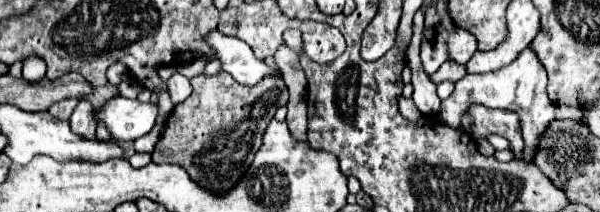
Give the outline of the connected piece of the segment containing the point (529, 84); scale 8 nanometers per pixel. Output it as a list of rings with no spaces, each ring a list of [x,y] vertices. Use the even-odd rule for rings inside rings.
[[[527,47],[525,51],[519,53],[519,57],[511,65],[507,65],[503,69],[483,73],[483,75],[467,73],[463,79],[459,79],[455,83],[453,93],[441,103],[439,117],[443,121],[449,121],[449,125],[453,125],[453,129],[459,129],[461,113],[465,109],[469,109],[471,105],[485,105],[485,107],[499,107],[499,109],[513,111],[519,115],[521,129],[523,129],[523,139],[525,139],[525,157],[523,159],[527,163],[531,163],[533,151],[537,147],[537,135],[541,135],[547,129],[549,121],[555,117],[555,105],[549,101],[545,87],[547,87],[545,69],[541,69],[537,55]]]

